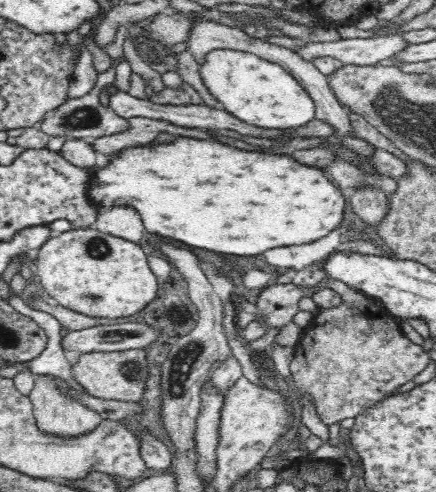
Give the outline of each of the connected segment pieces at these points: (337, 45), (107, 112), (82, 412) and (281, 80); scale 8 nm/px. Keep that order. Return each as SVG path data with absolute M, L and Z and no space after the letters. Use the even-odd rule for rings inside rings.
M400 34L388 37L368 39L350 38L337 42L305 41L300 48L296 48L296 55L306 62L314 63L320 58L334 58L354 66L372 66L380 60L392 58L392 54L406 48L408 43L402 41Z
M114 64L103 74L97 74L98 80L96 80L94 88L92 88L86 96L70 99L46 113L43 121L38 124L39 128L50 136L68 136L68 138L74 137L87 139L89 141L102 138L102 136L122 134L122 132L130 130L128 119L122 118L120 115L116 114L116 111L113 111L108 105L102 104L98 98L106 84L113 84L116 74L116 65L117 64Z
M38 373L34 388L29 394L33 406L36 424L46 433L62 435L62 437L76 436L92 430L101 420L100 414L82 403L78 397L70 395L68 381L50 374Z
M218 49L207 55L200 73L204 85L221 102L219 107L226 108L244 122L262 128L292 128L315 118L315 102L277 62L242 50Z

